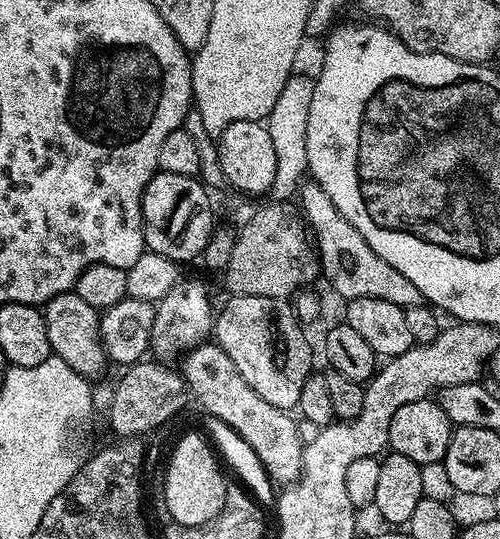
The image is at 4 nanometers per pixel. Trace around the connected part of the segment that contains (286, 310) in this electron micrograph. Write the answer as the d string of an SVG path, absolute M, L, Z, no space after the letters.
M229 296L227 300L228 302L226 302L221 309L219 306L218 312L214 317L215 344L220 345L222 351L226 351L226 355L230 355L230 359L234 359L234 367L238 367L238 372L242 374L242 379L246 379L249 387L251 387L259 397L266 399L266 403L274 403L274 407L285 411L295 410L299 403L299 396L302 394L303 384L306 383L309 374L312 373L314 369L314 366L312 366L312 349L308 346L307 339L304 338L305 326L302 324L300 318L296 316L295 308L293 308L287 300L280 300L278 298Z

